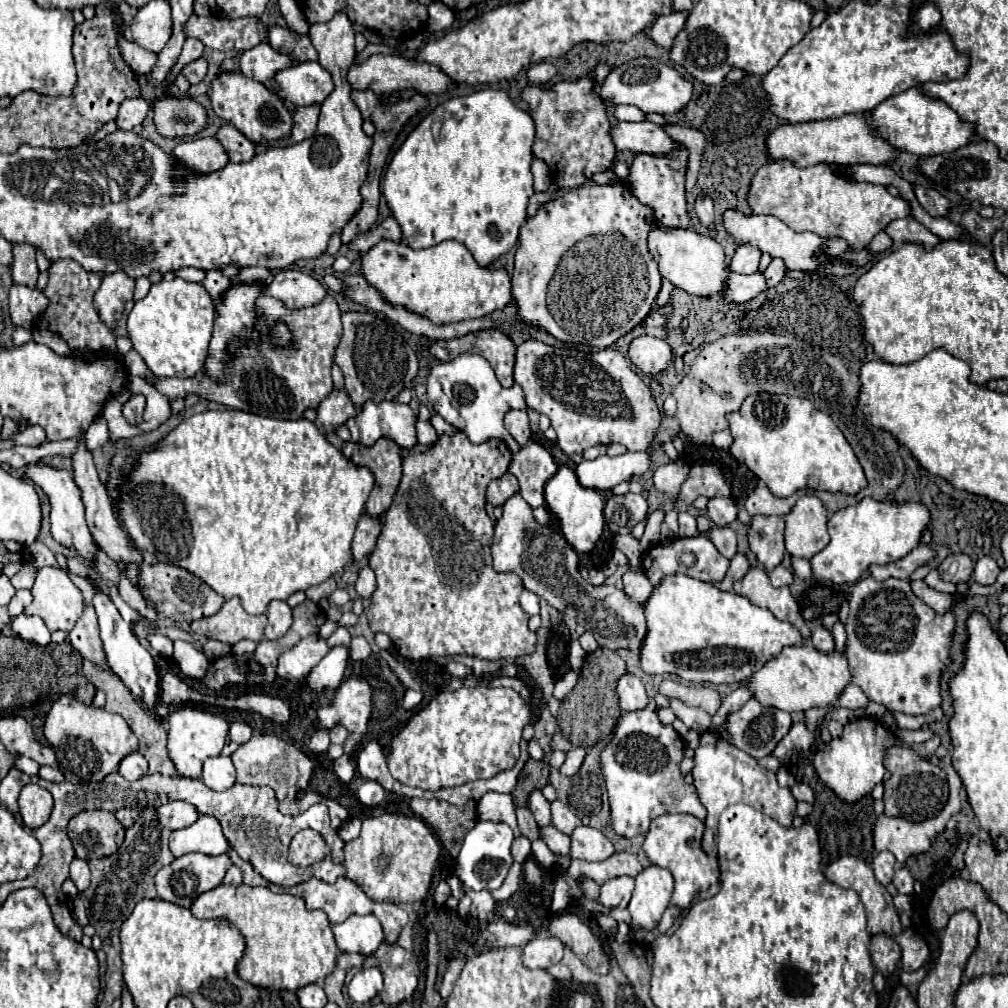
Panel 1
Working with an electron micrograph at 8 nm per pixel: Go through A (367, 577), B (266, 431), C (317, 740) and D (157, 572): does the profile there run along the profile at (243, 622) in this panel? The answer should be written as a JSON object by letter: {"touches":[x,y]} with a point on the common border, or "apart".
{"A":"apart","B":{"touches":[243,607]},"C":"apart","D":{"touches":[208,616]}}

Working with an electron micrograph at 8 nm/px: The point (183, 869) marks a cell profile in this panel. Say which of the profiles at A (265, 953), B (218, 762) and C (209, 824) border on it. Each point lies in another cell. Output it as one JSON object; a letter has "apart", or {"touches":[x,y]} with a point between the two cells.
{"A":{"touches":[205,892]},"B":"apart","C":{"touches":[200,852]}}

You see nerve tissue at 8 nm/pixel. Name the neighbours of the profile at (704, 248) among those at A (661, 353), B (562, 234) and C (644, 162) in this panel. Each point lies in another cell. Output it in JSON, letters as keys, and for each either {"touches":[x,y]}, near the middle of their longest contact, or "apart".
{"A":"apart","B":{"touches":[651,253]},"C":{"touches":[677,227]}}

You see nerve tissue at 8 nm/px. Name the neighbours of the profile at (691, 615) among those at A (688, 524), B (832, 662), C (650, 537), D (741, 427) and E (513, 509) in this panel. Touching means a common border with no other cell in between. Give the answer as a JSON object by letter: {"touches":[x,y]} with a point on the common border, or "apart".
{"A":"apart","B":{"touches":[772,658]},"C":"apart","D":"apart","E":{"touches":[646,625]}}

